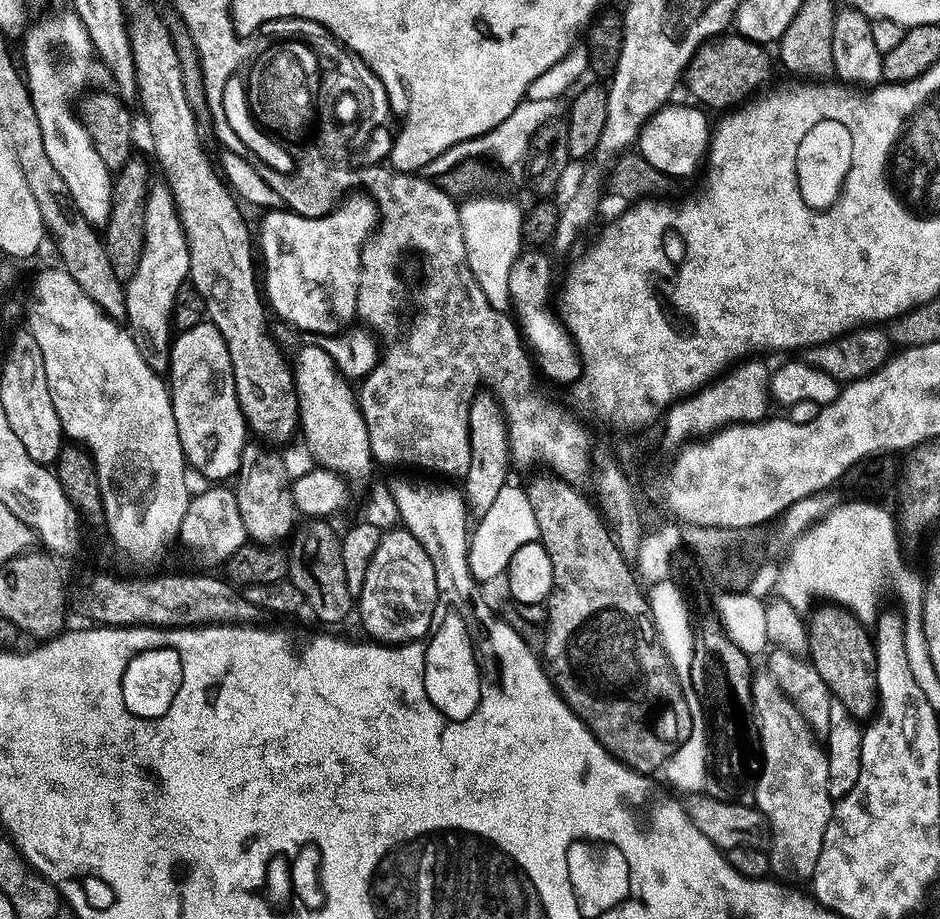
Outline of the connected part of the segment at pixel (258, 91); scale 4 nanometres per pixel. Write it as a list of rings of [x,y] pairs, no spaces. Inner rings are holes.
[[[283,42],[267,47],[249,69],[248,89],[252,115],[258,126],[277,134],[294,136],[306,124],[308,108],[316,102],[321,79],[314,75],[317,58],[304,42]]]

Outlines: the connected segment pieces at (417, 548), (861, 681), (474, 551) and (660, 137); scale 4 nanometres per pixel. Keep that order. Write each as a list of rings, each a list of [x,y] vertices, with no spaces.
[[[385,531],[381,546],[366,573],[365,586],[358,599],[358,616],[369,639],[388,647],[400,647],[431,635],[438,600],[434,564],[426,550],[409,534],[395,536]]]
[[[831,602],[817,607],[812,614],[812,620],[810,618],[810,623],[807,625],[808,633],[811,636],[811,663],[815,665],[818,674],[822,676],[826,686],[835,696],[835,703],[846,706],[846,710],[850,710],[850,714],[856,720],[871,721],[878,711],[878,697],[876,695],[876,645],[869,629],[867,632],[860,625],[861,617],[857,613],[850,612],[847,608],[841,608]]]
[[[504,485],[495,496],[493,506],[479,520],[480,524],[473,529],[469,550],[470,570],[476,582],[490,582],[498,577],[501,579],[522,546],[540,541],[537,515],[534,514],[533,503],[523,487]]]
[[[669,103],[643,127],[636,146],[640,155],[656,170],[672,180],[690,178],[701,171],[711,147],[712,122],[701,107]]]

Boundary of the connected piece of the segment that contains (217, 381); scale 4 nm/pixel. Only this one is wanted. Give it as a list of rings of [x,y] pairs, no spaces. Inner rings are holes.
[[[198,323],[175,337],[170,388],[178,438],[189,467],[200,471],[210,482],[228,482],[239,476],[250,431],[235,392],[234,370],[226,340],[213,323]]]

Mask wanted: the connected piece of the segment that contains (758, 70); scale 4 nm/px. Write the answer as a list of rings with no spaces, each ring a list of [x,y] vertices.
[[[725,34],[705,44],[686,73],[686,88],[688,84],[688,92],[693,96],[691,99],[705,109],[713,108],[716,112],[721,111],[720,113],[753,99],[757,93],[773,83],[774,56],[768,52],[771,51],[765,45],[755,44],[739,34]]]

